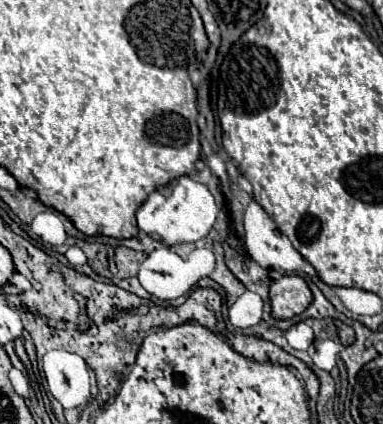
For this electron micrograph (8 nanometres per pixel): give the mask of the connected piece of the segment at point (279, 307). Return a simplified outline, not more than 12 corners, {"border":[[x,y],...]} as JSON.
{"border":[[299,275],[271,283],[275,319],[301,315],[313,301]]}

